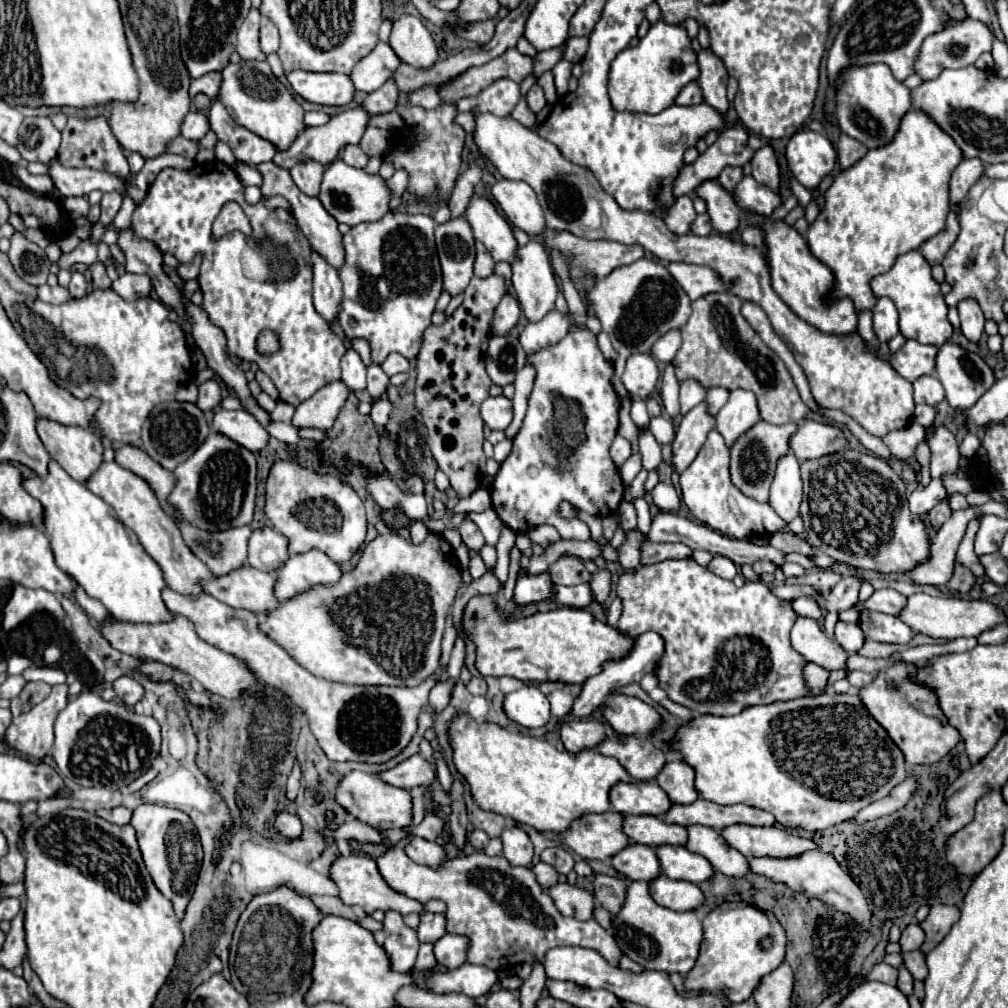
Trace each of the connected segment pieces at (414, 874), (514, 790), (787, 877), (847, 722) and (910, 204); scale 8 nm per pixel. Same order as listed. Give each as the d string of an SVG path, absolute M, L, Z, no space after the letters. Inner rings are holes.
M395 844L377 858L377 866L393 890L425 904L433 898L447 904L447 932L469 938L469 964L501 970L511 968L511 964L531 964L533 956L545 956L545 950L555 946L581 946L599 952L611 966L619 968L623 952L605 928L593 918L581 922L563 916L533 878L531 868L511 866L505 856L491 858L485 852L473 852L469 856L443 860L439 868L431 868L413 862L403 852L403 846Z
M459 714L451 722L451 744L455 768L465 776L471 786L473 800L483 810L497 812L501 816L511 816L519 824L533 826L539 832L563 834L569 830L571 822L585 814L601 814L611 808L609 790L619 782L633 782L627 770L609 756L597 750L583 750L581 754L559 752L553 744L541 738L531 738L517 734L517 730L505 730L491 722L477 722L467 714Z
M815 850L815 852L809 852L809 854L803 854L801 858L787 858L787 860L779 860L779 858L753 858L753 860L749 860L749 866L751 866L751 872L767 876L773 882L787 884L791 890L801 892L807 898L817 898L817 900L825 902L827 906L833 906L835 910L841 910L841 912L849 914L867 932L871 930L873 912L869 910L869 904L867 904L859 884L853 882L853 878L841 870L841 866L835 862L835 858L831 854Z
M819 694L819 696L811 696L811 698L795 698L789 702L773 702L773 704L765 704L765 706L751 706L749 710L743 710L741 714L735 714L735 716L695 716L689 726L679 728L677 738L671 742L671 746L683 754L683 758L689 766L693 766L695 788L697 788L701 798L711 800L715 804L739 804L741 802L741 804L771 812L775 816L775 820L785 828L797 828L799 826L799 828L809 830L809 832L825 830L825 828L835 826L839 822L851 820L853 814L857 814L857 810L869 806L875 800L885 798L891 792L891 788L895 788L897 784L901 784L907 778L903 752L889 738L889 734L883 730L883 726L875 718L871 718L867 708L863 706L859 696L855 696L855 694L833 694L833 696L831 694Z
M911 108L903 116L895 138L889 144L869 150L859 162L835 176L831 188L825 192L825 208L807 232L811 254L829 266L835 274L835 288L831 298L849 296L857 310L873 308L877 298L871 292L869 280L887 272L895 264L897 256L919 248L925 240L945 228L945 218L949 212L949 178L961 160L963 152L955 140L945 130L941 130L929 114Z

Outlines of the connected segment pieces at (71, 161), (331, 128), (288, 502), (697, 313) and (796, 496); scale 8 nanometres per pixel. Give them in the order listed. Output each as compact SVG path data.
M69 116L67 126L63 130L63 142L55 160L61 166L87 166L87 168L115 172L127 180L131 178L127 158L123 156L123 148L115 140L105 116L95 116L95 118L85 118L85 120L77 116Z
M347 108L341 114L333 116L327 124L317 126L317 128L307 128L303 134L299 134L299 138L291 144L289 150L277 152L275 158L273 158L273 162L279 164L279 166L285 166L285 168L291 168L291 166L295 166L297 162L301 162L305 158L313 158L313 160L317 160L317 162L321 162L321 164L327 166L329 162L333 162L337 158L339 150L345 144L359 144L361 134L367 128L367 120L369 120L369 114L365 110L361 110L361 108Z
M275 462L267 480L265 514L273 526L291 542L291 554L303 554L311 548L323 550L333 562L349 562L365 542L367 520L361 498L351 486L333 476L319 476L297 462Z
M713 292L691 302L691 316L681 328L683 344L673 360L677 378L695 378L705 388L725 386L729 390L747 388L757 394L761 418L771 424L785 424L793 420L805 420L811 412L801 400L797 386L783 364L783 360L761 340L751 324L741 314L743 300L727 292Z
M787 452L785 456L779 458L775 478L771 484L769 502L777 510L777 514L787 522L791 522L799 514L799 504L803 494L799 468L801 468L801 462L795 458L793 452Z

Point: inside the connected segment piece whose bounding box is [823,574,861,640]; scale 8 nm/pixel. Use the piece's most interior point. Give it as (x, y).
(844, 595)

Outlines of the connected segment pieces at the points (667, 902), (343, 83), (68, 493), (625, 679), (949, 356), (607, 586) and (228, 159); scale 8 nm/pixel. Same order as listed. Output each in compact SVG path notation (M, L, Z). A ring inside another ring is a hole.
M659 876L657 880L649 882L649 886L651 886L651 894L655 902L675 912L697 910L705 902L701 888L691 882L677 882L677 880Z
M293 70L287 74L287 80L301 98L321 106L347 106L355 96L353 84L345 74L317 74Z
M55 460L45 478L27 478L25 490L45 508L43 530L49 532L57 566L69 574L91 598L99 600L111 616L131 624L157 624L173 620L161 592L167 588L161 566L145 552L133 530L125 528L109 504L73 480Z
M653 630L641 634L641 636L637 638L637 642L633 644L633 650L631 650L623 660L607 662L607 664L603 666L603 672L601 672L601 674L589 678L589 680L583 684L583 694L579 694L579 698L575 700L575 704L573 704L573 708L571 708L571 716L575 716L575 718L587 718L587 716L591 716L599 706L603 706L605 700L607 700L613 692L617 692L619 688L623 688L623 686L627 686L627 684L641 682L641 678L643 678L645 674L649 674L649 672L657 666L657 662L661 660L663 652L665 652L665 640L663 640L661 634L657 634L657 632L653 632Z
M945 342L943 346L939 346L937 358L935 358L935 370L937 370L939 382L945 388L947 402L957 410L967 410L969 406L973 406L973 402L977 402L977 398L995 382L991 368L977 354L963 350L953 342Z
M597 570L591 578L591 590L593 590L593 598L603 604L611 592L611 574L607 570Z
M217 142L215 154L217 154L217 158L219 158L221 162L225 162L227 166L233 166L233 162L235 162L235 156L233 156L233 152L229 150L229 146L225 146L223 142Z

